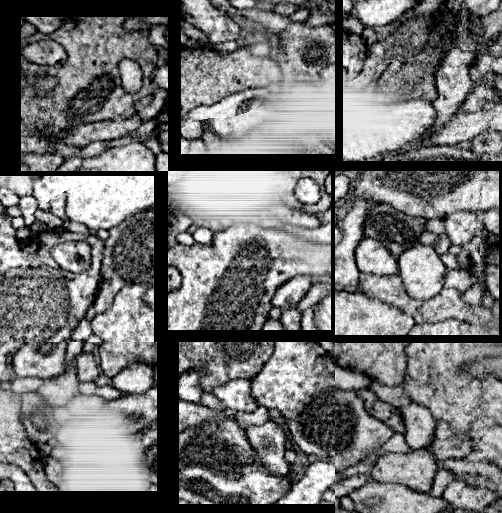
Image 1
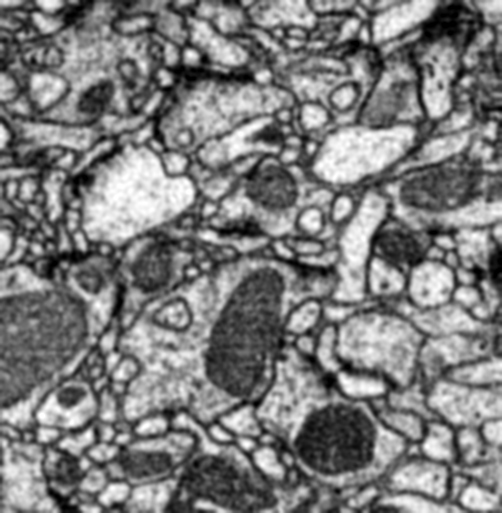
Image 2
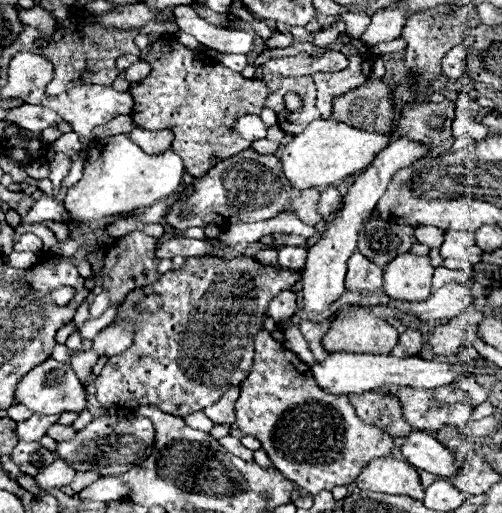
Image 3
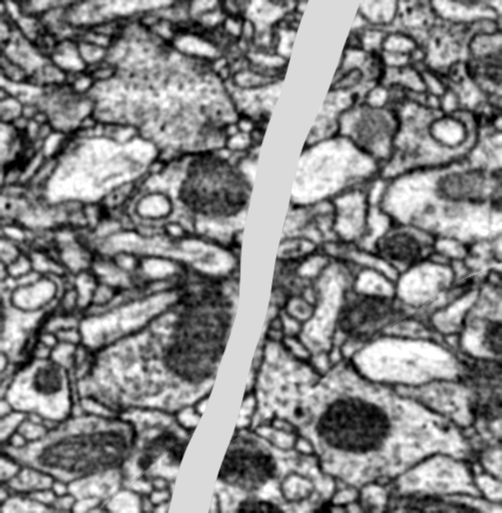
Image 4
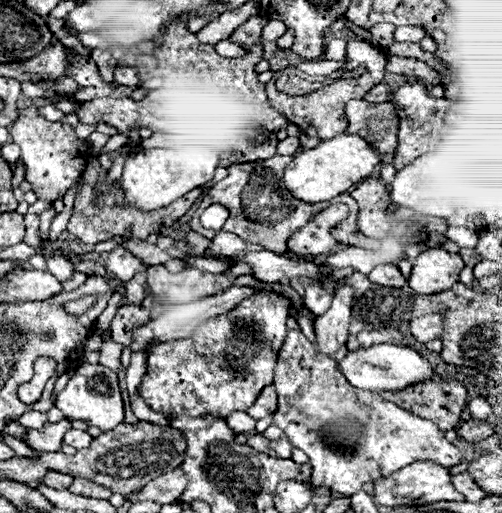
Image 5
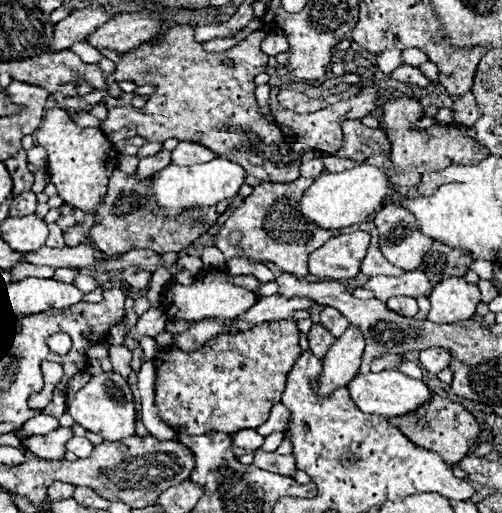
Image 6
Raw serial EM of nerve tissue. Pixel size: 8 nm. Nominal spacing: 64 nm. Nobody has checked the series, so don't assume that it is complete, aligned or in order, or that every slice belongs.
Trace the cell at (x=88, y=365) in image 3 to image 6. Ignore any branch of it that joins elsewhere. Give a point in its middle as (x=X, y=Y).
(x=121, y=356)

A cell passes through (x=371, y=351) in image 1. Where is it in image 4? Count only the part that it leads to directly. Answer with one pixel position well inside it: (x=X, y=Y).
(x=410, y=328)

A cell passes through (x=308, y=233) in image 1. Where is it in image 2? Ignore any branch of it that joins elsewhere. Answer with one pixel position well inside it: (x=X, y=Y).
(x=327, y=259)

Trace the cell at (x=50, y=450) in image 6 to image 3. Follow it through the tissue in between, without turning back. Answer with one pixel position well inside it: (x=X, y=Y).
(x=34, y=429)

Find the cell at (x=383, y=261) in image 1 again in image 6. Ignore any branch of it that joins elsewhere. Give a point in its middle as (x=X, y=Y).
(x=406, y=306)

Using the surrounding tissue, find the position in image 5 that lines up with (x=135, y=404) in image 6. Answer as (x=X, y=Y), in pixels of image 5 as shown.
(x=124, y=393)

